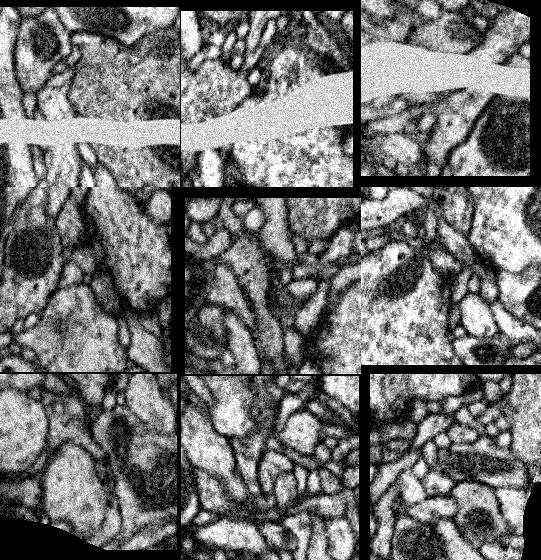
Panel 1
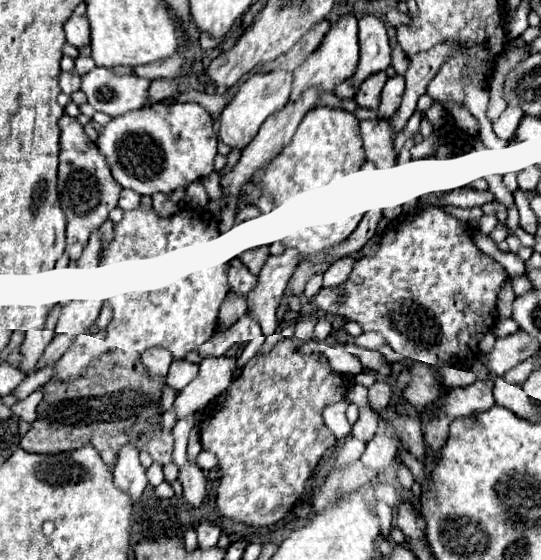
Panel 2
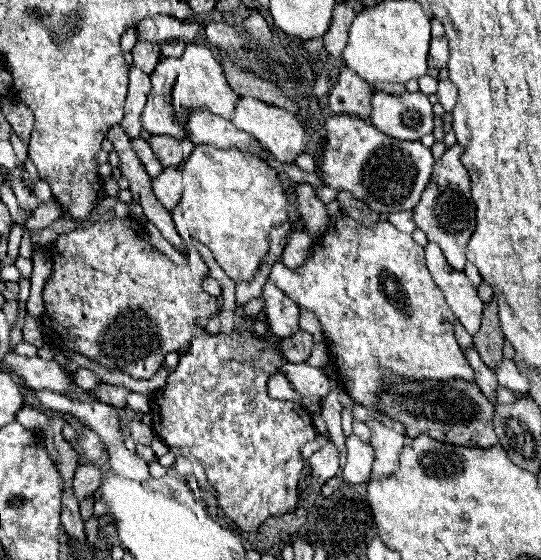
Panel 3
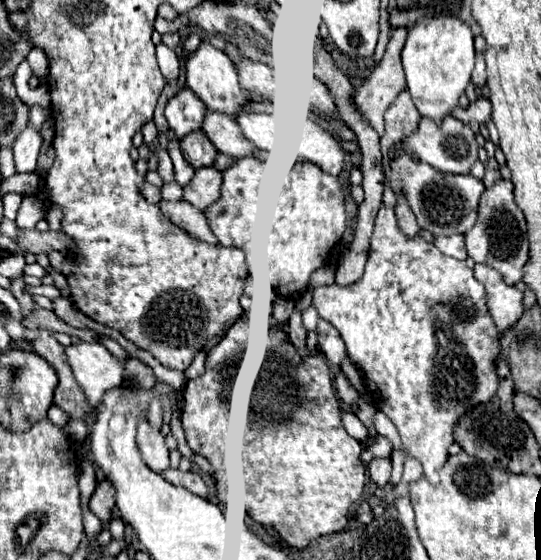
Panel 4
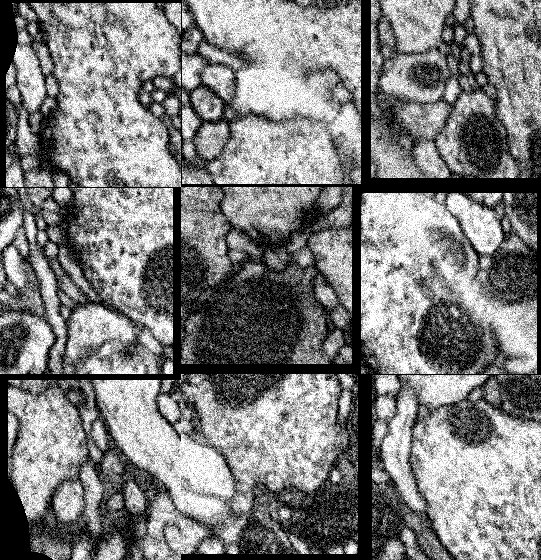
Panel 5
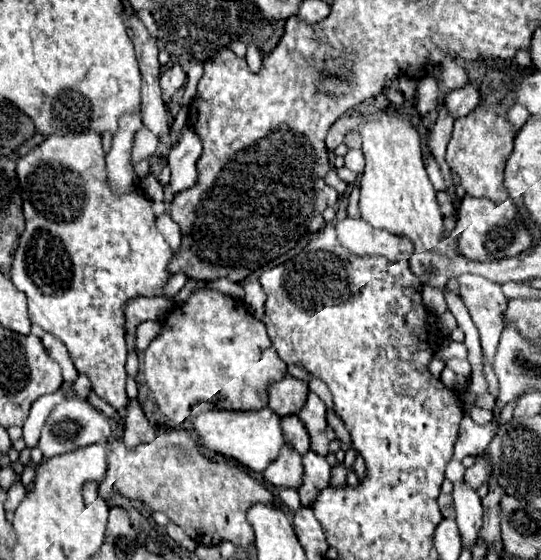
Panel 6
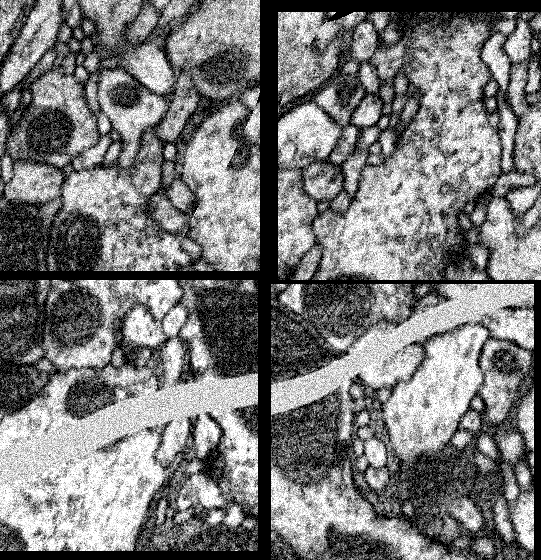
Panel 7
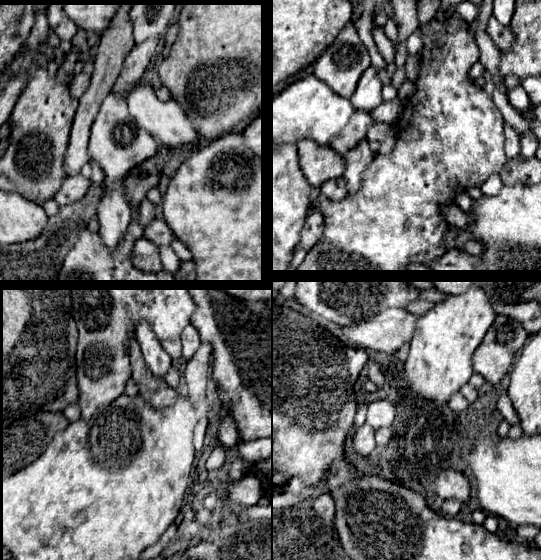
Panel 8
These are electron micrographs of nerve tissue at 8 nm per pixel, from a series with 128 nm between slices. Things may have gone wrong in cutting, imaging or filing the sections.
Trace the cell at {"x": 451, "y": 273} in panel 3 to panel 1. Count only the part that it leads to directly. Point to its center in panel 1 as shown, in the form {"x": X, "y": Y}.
{"x": 62, "y": 159}

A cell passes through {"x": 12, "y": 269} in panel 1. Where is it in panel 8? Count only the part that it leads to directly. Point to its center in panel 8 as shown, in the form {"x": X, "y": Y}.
{"x": 41, "y": 121}

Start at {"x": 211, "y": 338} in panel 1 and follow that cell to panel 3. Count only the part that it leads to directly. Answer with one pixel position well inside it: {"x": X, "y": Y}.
{"x": 299, "y": 250}

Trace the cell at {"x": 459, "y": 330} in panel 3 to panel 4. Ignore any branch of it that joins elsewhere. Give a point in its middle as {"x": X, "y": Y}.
{"x": 496, "y": 435}

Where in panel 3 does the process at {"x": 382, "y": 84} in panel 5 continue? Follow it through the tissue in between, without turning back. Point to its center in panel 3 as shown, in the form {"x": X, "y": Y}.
{"x": 404, "y": 116}

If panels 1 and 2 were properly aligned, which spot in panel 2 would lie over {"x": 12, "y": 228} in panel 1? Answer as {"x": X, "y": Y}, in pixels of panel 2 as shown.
{"x": 60, "y": 215}

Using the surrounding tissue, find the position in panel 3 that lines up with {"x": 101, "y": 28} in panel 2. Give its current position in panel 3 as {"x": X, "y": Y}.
{"x": 415, "y": 46}

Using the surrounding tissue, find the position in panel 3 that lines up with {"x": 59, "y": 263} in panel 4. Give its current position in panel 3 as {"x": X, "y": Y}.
{"x": 38, "y": 265}

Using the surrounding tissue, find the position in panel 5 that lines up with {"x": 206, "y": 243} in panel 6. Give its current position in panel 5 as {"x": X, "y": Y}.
{"x": 294, "y": 294}

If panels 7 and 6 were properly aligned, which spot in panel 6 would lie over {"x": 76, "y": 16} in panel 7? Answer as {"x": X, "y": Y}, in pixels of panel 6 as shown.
{"x": 18, "y": 500}

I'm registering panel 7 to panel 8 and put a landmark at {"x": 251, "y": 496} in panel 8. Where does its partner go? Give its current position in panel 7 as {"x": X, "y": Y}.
{"x": 228, "y": 503}

